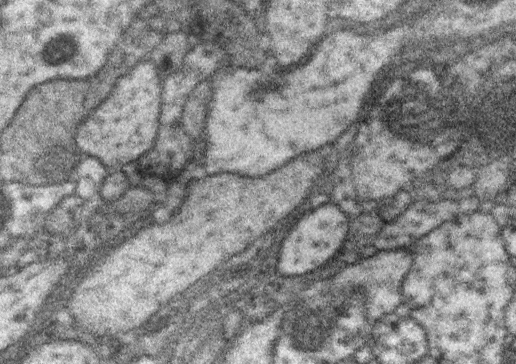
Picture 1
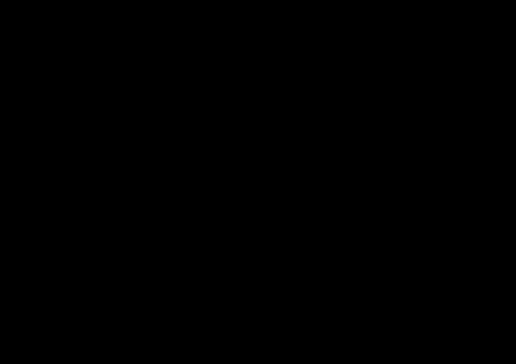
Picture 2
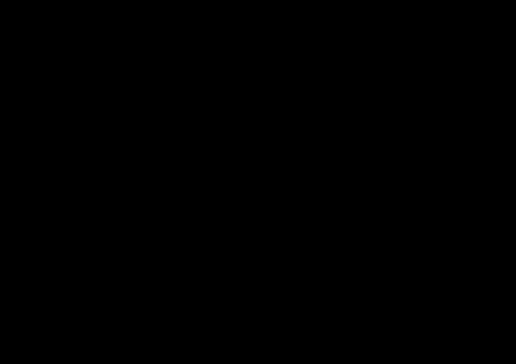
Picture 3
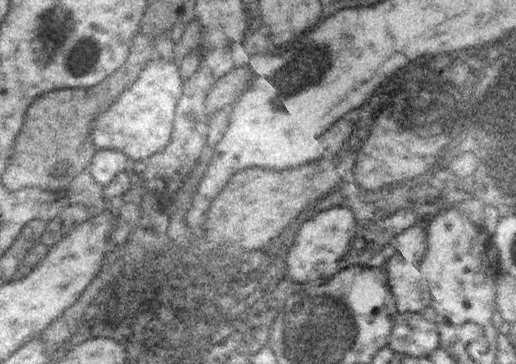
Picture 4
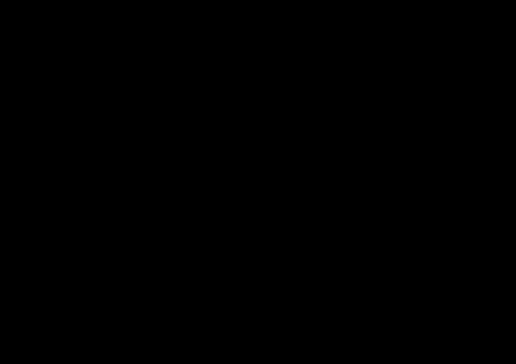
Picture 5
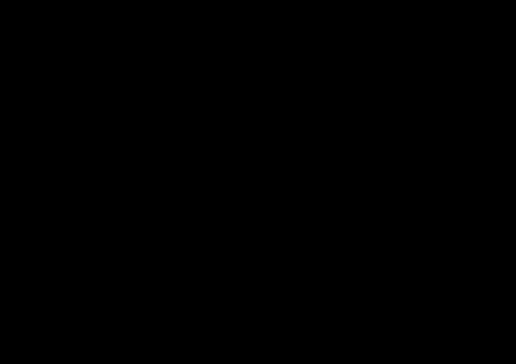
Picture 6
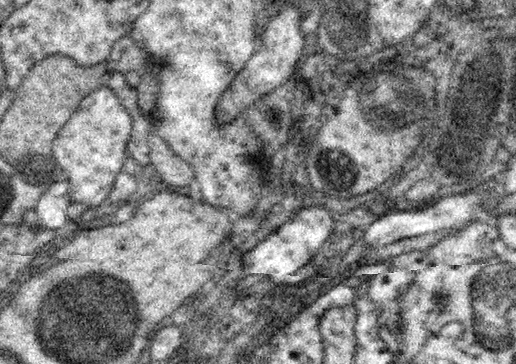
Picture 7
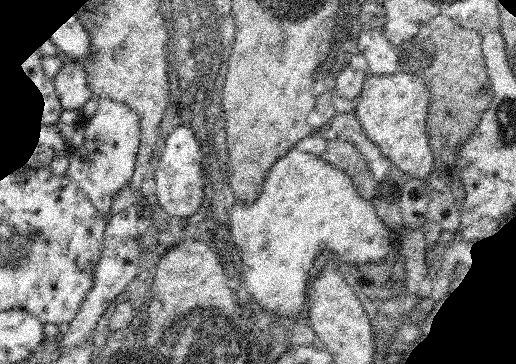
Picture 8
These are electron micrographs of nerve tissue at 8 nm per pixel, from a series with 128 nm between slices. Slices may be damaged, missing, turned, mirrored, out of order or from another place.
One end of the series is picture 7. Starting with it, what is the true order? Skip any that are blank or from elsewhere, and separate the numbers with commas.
7, 8, 1, 4

